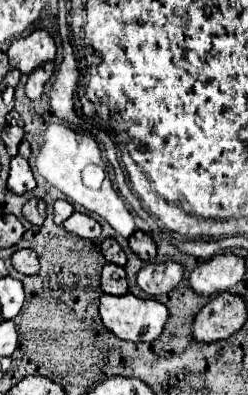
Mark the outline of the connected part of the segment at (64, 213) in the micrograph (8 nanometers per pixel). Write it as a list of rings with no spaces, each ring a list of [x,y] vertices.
[[[56,200],[54,202],[54,222],[56,224],[62,224],[72,212],[74,212],[74,208],[72,208],[70,202],[66,202],[66,200]]]

